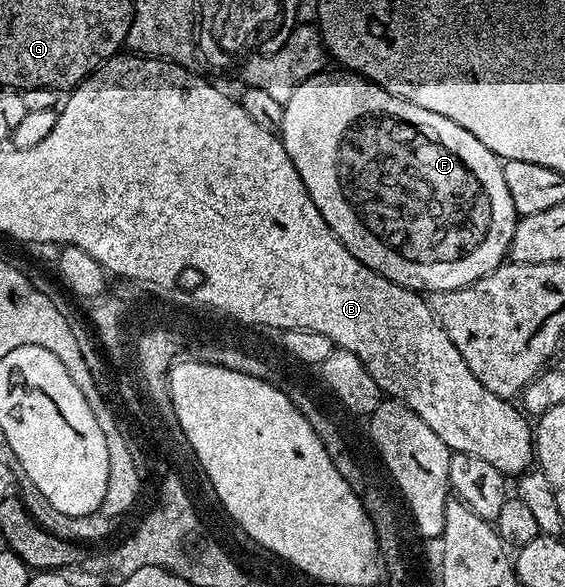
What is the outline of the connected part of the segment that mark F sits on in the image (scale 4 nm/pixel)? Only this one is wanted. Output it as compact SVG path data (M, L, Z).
M324 71L316 77L305 79L293 95L283 104L283 122L279 128L281 140L289 159L293 159L293 167L297 167L297 175L301 175L301 183L309 191L313 203L317 203L317 211L329 223L336 233L337 239L365 267L377 271L385 279L397 283L406 289L414 289L423 295L453 291L460 285L468 285L493 271L508 260L511 251L511 240L515 230L517 214L513 207L513 199L509 196L509 187L505 187L503 161L481 139L469 135L465 127L457 127L453 119L445 119L445 115L437 115L437 111L425 111L425 107L417 107L417 103L401 99L385 87L373 83L367 77L360 77L350 71L330 73Z

